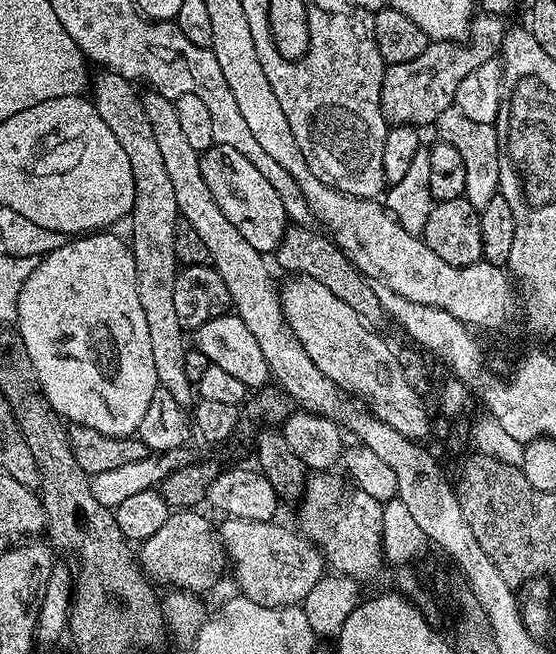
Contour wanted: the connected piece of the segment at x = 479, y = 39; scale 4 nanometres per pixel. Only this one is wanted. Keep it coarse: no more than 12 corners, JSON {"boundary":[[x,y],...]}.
{"boundary":[[473,19],[466,42],[433,40],[384,70],[389,125],[435,125],[458,85],[497,59],[506,24]]}

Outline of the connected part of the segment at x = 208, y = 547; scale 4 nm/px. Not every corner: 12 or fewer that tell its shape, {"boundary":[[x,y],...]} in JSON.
{"boundary":[[176,510],[139,545],[144,575],[205,594],[230,561],[200,510]]}

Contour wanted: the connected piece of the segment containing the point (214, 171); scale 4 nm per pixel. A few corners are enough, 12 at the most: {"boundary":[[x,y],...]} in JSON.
{"boundary":[[216,144],[200,169],[218,210],[254,250],[275,253],[290,221],[278,190]]}

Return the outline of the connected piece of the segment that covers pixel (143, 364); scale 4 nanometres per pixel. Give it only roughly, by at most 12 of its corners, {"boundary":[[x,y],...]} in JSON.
{"boundary":[[131,247],[36,265],[15,327],[69,425],[139,433],[158,387]]}

